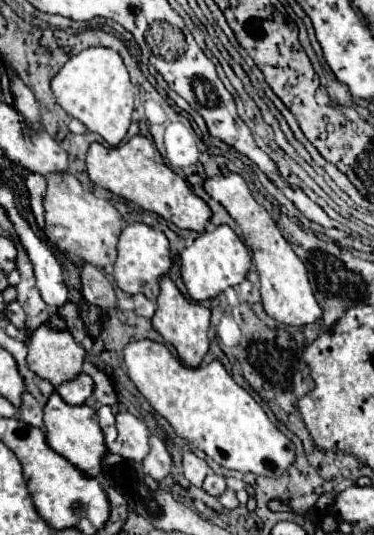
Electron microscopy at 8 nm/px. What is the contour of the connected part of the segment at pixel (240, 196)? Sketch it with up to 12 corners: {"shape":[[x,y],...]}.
{"shape":[[236,173],[204,191],[240,225],[264,311],[302,327],[322,311],[304,263]]}

